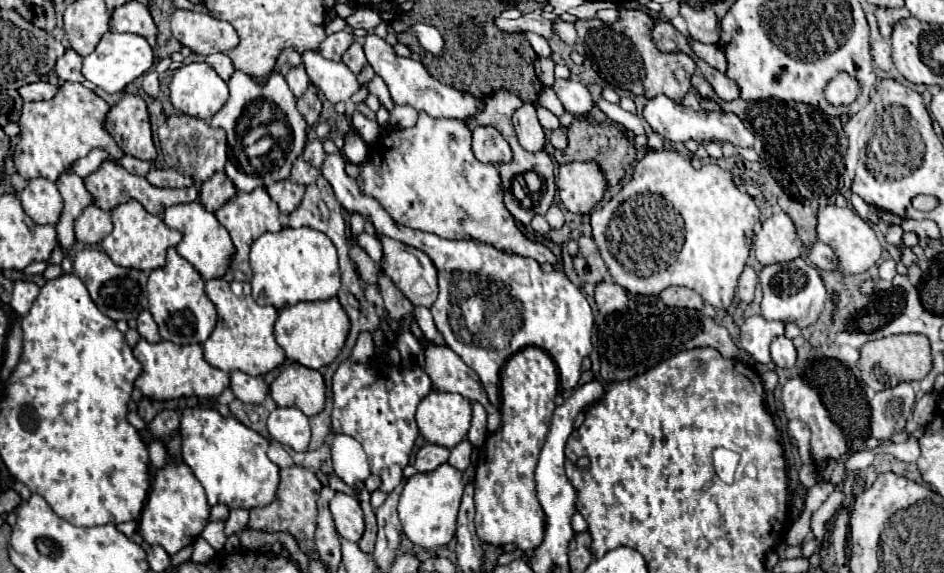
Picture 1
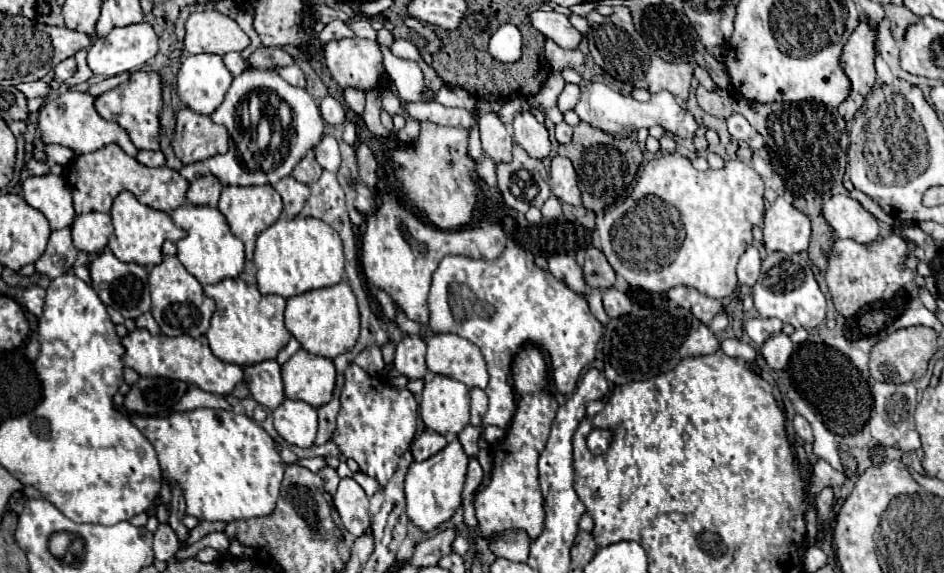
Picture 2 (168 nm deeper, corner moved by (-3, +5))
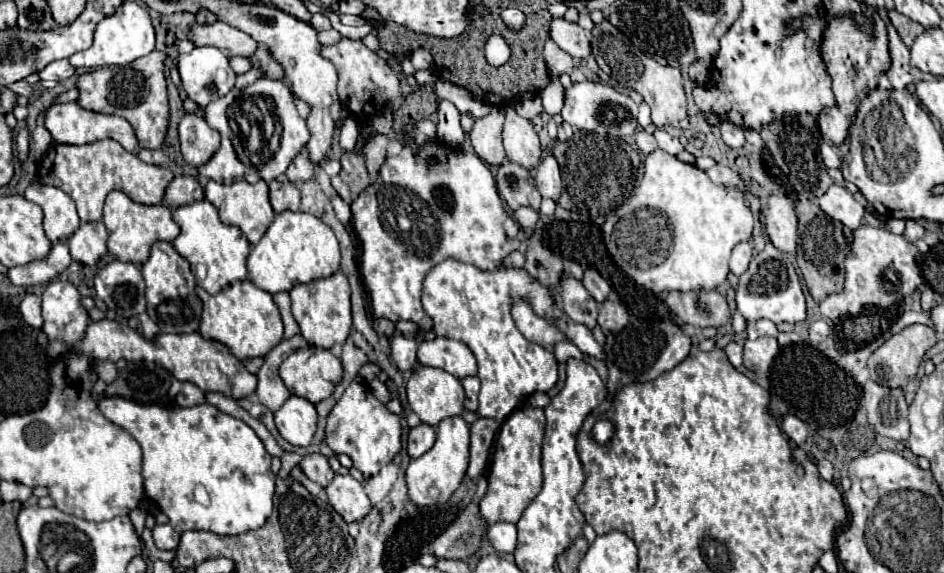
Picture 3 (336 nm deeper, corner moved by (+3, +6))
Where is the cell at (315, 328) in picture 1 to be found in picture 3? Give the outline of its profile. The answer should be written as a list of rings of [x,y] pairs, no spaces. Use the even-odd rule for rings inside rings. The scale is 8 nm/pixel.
[[[337,271],[327,279],[317,279],[305,285],[297,285],[291,289],[289,295],[291,295],[291,311],[301,329],[301,337],[311,347],[331,349],[335,343],[345,343],[353,323],[351,323],[351,303],[349,303],[351,289],[347,277],[341,271]]]

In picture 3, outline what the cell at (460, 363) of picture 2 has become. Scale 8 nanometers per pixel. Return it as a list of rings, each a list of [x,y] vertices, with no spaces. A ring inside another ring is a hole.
[[[435,337],[431,341],[423,341],[419,345],[417,357],[421,365],[445,369],[457,379],[465,379],[469,375],[477,375],[477,359],[471,349],[457,339]]]

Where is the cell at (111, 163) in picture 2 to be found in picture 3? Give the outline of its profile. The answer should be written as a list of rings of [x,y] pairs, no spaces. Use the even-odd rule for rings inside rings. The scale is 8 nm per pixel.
[[[95,141],[93,145],[51,145],[43,159],[37,163],[37,183],[55,185],[65,191],[77,205],[77,213],[83,223],[99,221],[103,213],[103,199],[109,191],[123,191],[129,199],[143,205],[161,205],[167,185],[173,181],[173,173],[167,167],[147,165],[137,155],[127,153],[117,141]]]

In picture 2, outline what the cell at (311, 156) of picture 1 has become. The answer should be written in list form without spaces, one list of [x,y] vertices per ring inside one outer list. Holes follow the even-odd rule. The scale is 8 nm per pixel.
[[[323,136],[323,140],[315,146],[315,158],[317,158],[317,162],[319,162],[325,170],[337,172],[337,170],[339,170],[339,164],[341,164],[337,140],[335,140],[333,136]]]

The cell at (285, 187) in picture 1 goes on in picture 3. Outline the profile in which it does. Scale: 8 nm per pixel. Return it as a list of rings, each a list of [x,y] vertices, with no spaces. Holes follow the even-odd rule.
[[[273,179],[269,183],[269,199],[275,213],[281,211],[299,211],[299,189],[287,179]]]

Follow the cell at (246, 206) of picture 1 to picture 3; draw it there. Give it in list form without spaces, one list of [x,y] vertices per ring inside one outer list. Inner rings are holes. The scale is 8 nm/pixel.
[[[209,181],[205,187],[205,199],[217,207],[221,221],[225,225],[239,227],[251,245],[255,245],[263,237],[263,233],[269,229],[269,225],[273,223],[273,207],[269,203],[269,189],[265,181],[257,181],[253,185],[247,181],[235,181],[229,185]]]

